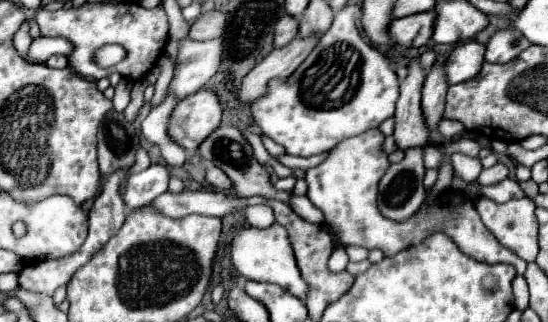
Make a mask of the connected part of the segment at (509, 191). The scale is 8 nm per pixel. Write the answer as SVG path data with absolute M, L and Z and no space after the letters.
M506 178L494 186L480 186L480 192L482 192L482 196L492 198L494 202L508 202L512 198L524 198L524 192L520 190L518 182L510 180L510 178Z

